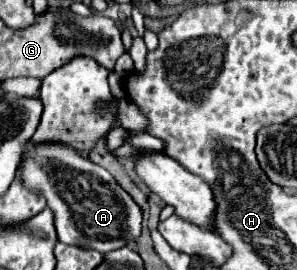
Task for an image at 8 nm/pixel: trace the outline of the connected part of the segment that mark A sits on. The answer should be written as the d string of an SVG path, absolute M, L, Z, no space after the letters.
M27 140L19 168L25 188L45 196L47 208L55 216L57 238L63 244L93 248L107 254L135 242L141 236L143 212L137 202L105 168L91 162L75 148L63 142L35 144L33 140Z

